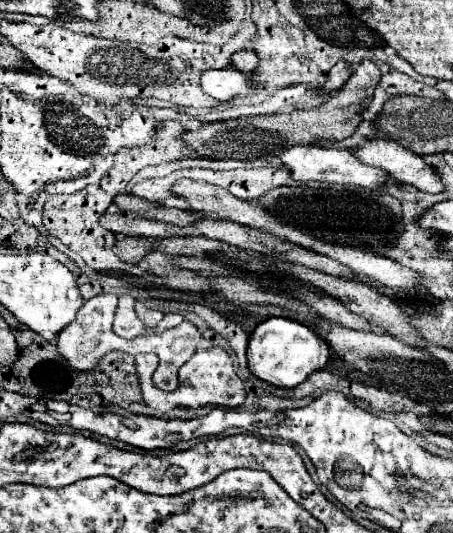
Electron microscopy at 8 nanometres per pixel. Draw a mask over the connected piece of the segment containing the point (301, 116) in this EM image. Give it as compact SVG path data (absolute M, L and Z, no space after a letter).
M364 60L356 66L348 82L334 94L326 104L312 110L294 110L288 114L272 116L250 116L218 124L204 124L198 130L186 132L182 138L196 150L198 156L210 158L236 158L236 160L254 160L278 156L282 150L294 144L316 144L316 142L340 142L352 136L360 124L360 110L372 100L374 88L380 82L380 68L372 60Z

